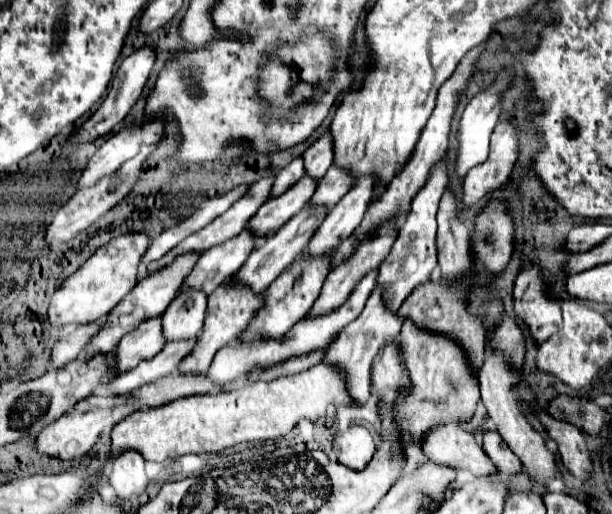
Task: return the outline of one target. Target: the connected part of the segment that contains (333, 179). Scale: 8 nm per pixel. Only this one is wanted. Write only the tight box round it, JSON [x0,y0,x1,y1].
[309,164,353,208]

